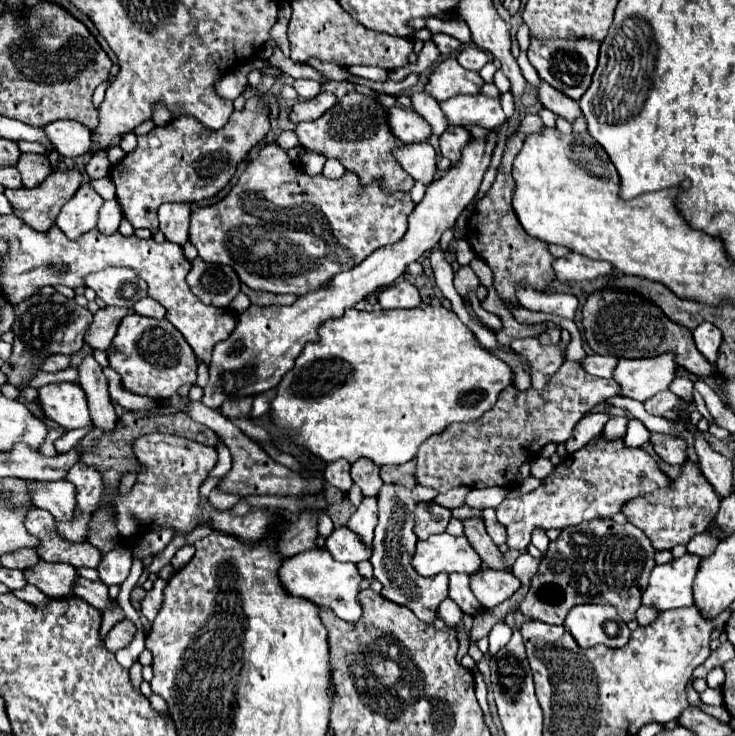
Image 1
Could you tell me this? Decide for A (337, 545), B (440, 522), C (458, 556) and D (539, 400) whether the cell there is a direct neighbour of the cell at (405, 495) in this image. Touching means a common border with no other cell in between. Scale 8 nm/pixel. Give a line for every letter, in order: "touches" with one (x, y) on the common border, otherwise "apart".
A: touches (372, 552)
B: touches (414, 518)
C: touches (420, 573)
D: touches (430, 486)

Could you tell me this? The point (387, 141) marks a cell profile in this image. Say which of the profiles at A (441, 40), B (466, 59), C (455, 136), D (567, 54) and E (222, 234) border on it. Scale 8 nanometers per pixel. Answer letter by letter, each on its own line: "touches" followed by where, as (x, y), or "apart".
A: apart
B: apart
C: apart
D: apart
E: touches (375, 180)

